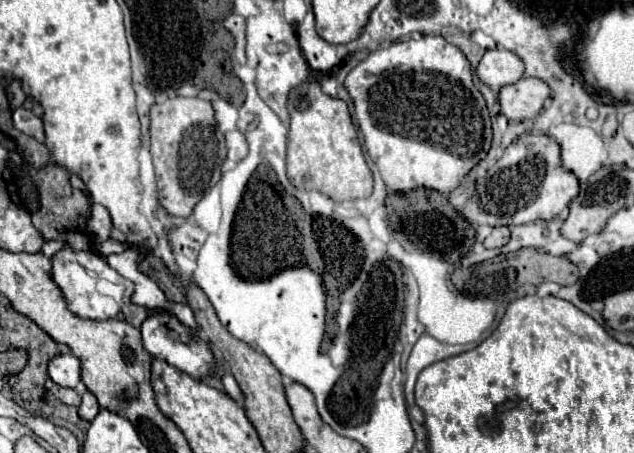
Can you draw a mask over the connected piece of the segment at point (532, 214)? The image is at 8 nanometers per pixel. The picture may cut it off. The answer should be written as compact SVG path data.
M521 135L487 171L487 191L479 191L479 185L475 183L475 193L467 199L467 205L459 209L459 215L475 227L549 221L559 215L577 193L577 177L561 167L559 145L547 135Z

